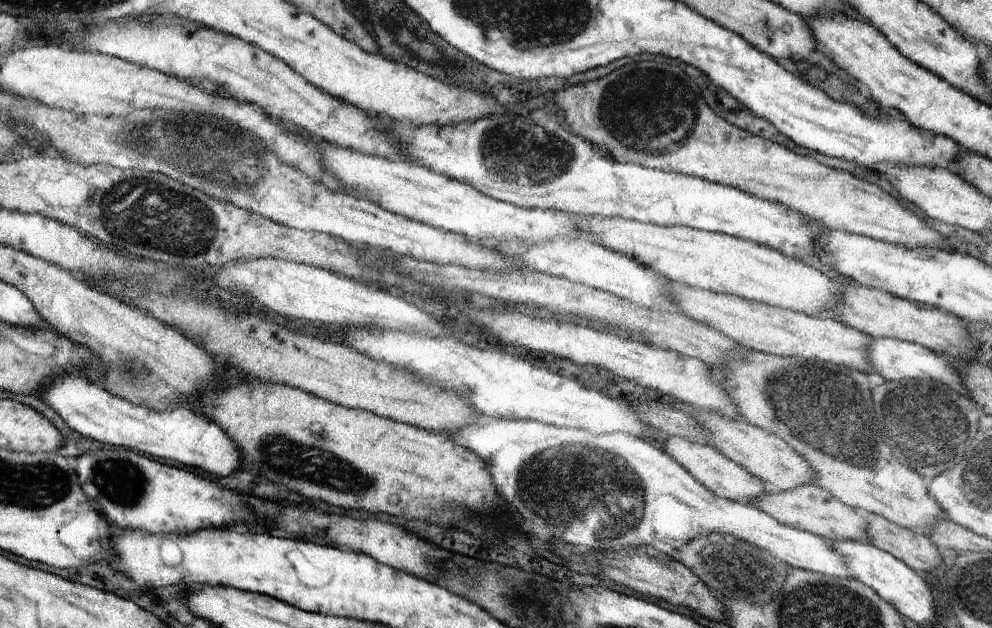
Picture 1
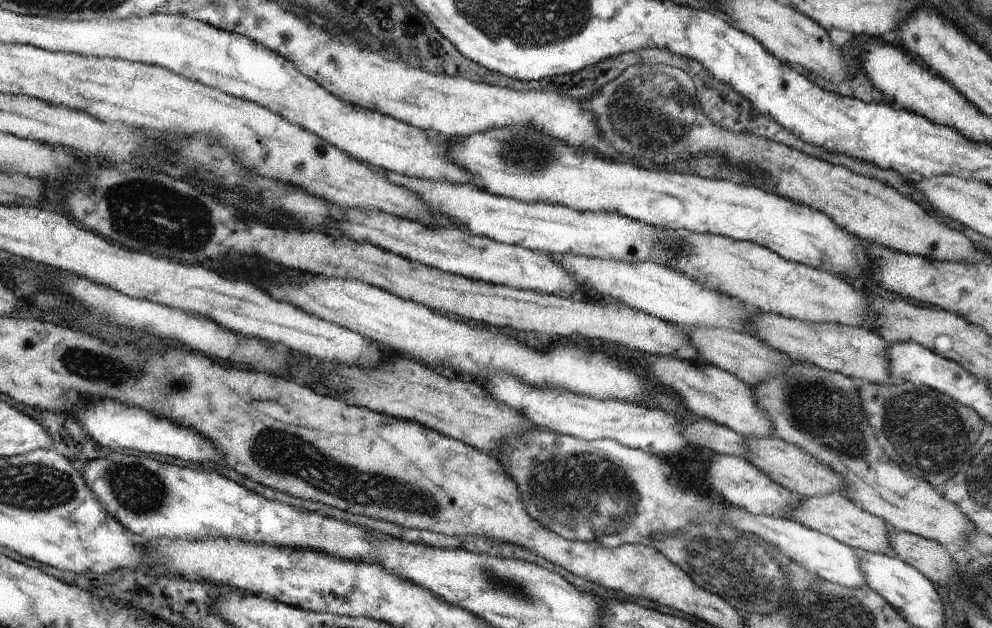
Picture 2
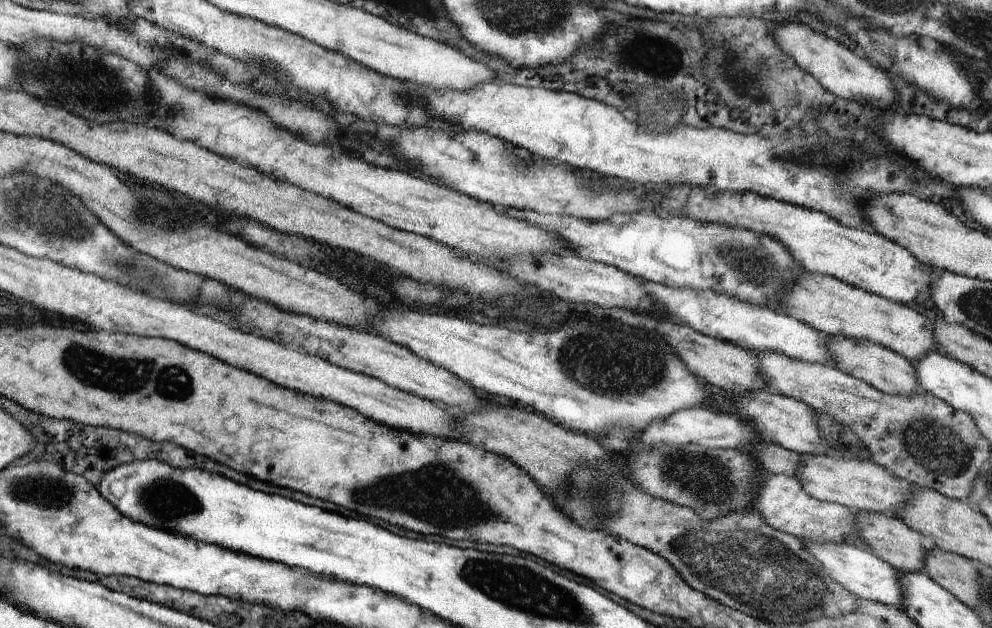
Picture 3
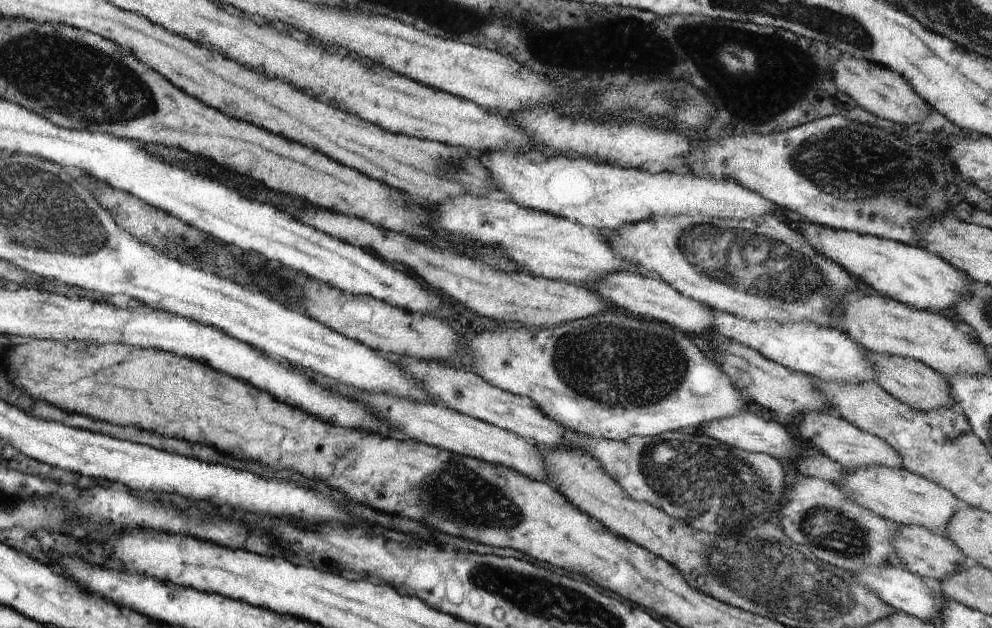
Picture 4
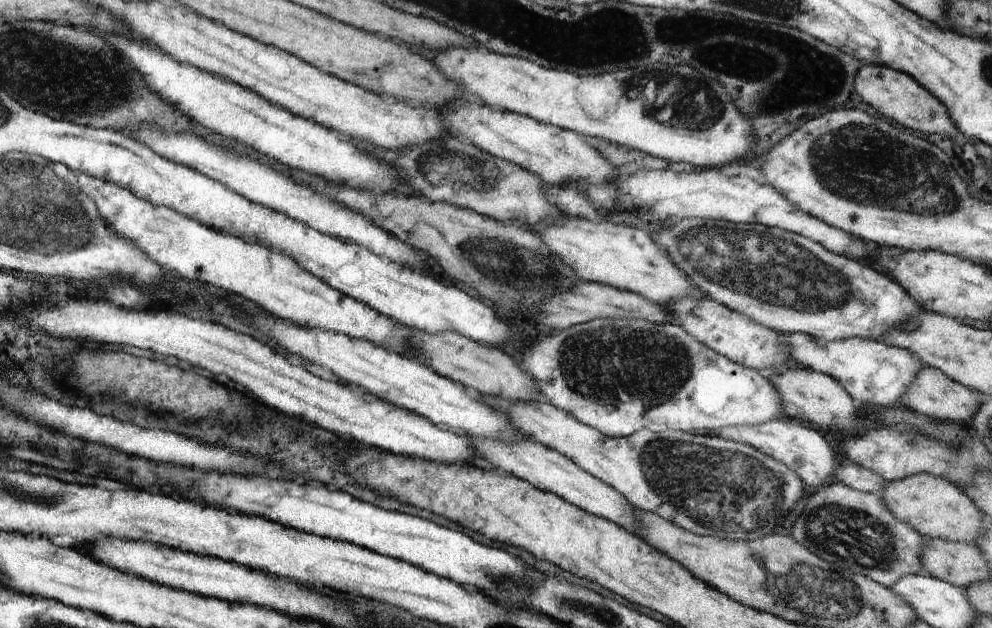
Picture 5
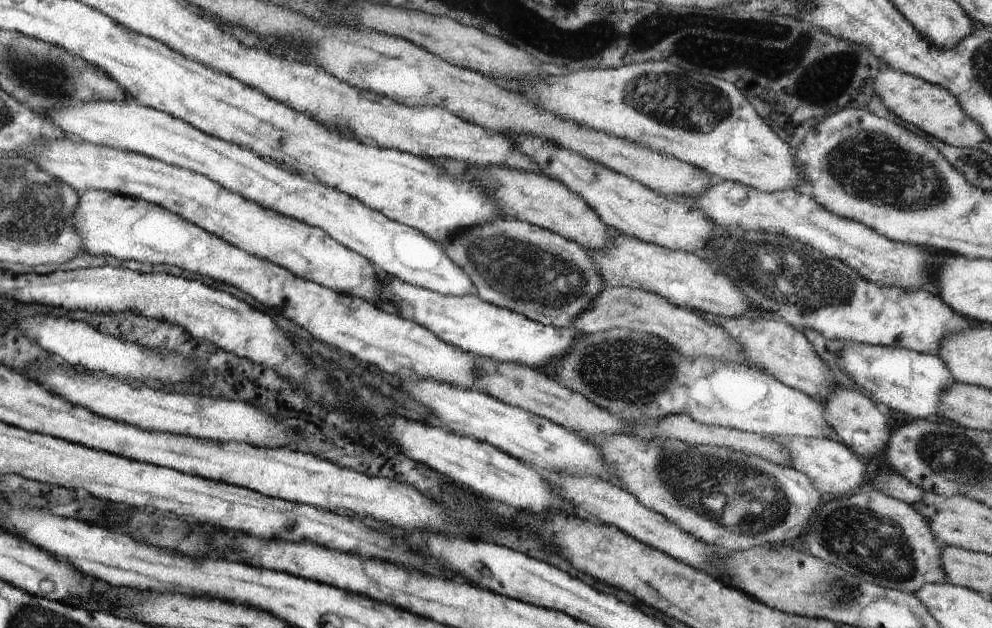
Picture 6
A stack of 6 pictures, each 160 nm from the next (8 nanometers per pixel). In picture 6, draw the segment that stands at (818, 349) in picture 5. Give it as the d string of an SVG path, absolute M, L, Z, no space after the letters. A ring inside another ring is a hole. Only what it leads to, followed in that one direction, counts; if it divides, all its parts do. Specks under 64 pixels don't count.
M848 341L836 362L872 402L887 404L892 410L910 414L914 419L932 419L937 414L941 394L953 383L944 361L936 355L919 353L904 347L862 344Z

